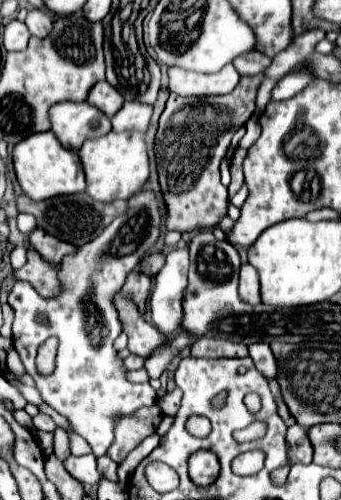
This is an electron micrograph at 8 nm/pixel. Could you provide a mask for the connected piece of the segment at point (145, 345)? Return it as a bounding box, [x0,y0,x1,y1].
[115,293,165,357]

